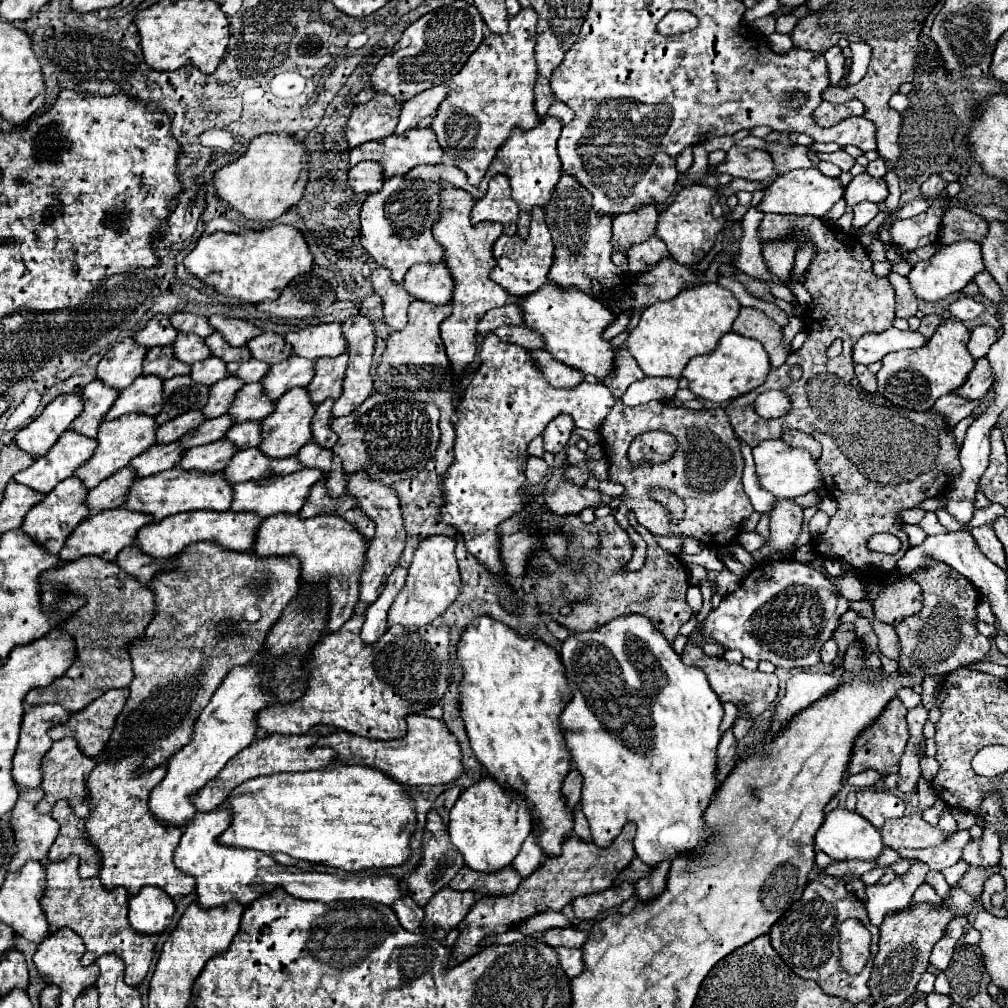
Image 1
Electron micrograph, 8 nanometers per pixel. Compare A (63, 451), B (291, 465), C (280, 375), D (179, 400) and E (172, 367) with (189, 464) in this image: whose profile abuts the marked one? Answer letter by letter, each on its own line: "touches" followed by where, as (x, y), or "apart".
A: apart
B: touches (229, 460)
C: apart
D: apart
E: apart

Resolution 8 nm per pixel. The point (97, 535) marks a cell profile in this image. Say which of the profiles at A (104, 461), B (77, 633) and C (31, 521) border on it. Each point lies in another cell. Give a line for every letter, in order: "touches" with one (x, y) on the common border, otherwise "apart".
A: apart
B: touches (88, 555)
C: touches (71, 532)

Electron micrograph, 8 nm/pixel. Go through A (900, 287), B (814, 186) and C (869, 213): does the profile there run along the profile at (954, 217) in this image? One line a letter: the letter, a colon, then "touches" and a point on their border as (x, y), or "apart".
A: apart
B: apart
C: apart

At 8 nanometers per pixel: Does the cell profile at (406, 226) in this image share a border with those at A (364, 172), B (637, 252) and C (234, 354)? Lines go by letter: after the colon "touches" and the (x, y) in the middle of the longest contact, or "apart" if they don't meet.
A: touches (378, 190)
B: apart
C: apart

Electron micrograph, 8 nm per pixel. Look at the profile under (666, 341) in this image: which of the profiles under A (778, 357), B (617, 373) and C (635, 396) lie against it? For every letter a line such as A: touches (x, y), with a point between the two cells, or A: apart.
A: touches (735, 317)
B: touches (636, 361)
C: touches (663, 377)

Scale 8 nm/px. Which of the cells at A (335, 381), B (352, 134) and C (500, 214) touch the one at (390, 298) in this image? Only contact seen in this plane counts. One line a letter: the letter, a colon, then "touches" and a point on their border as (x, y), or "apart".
A: apart
B: apart
C: apart

